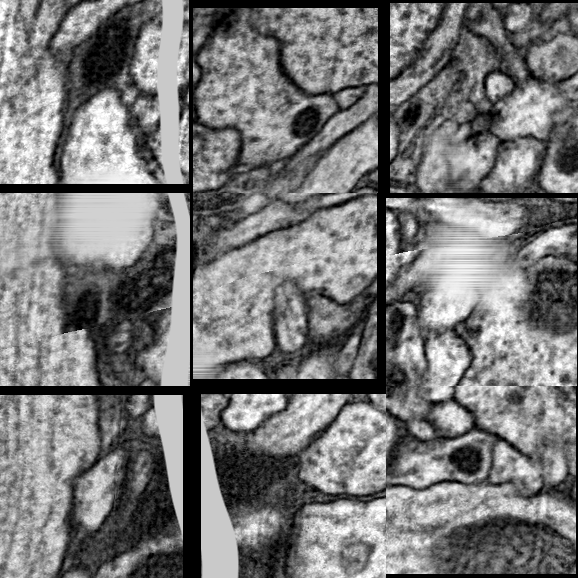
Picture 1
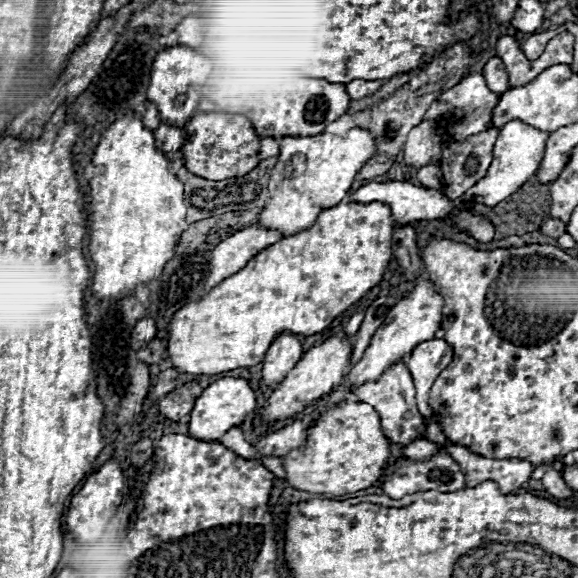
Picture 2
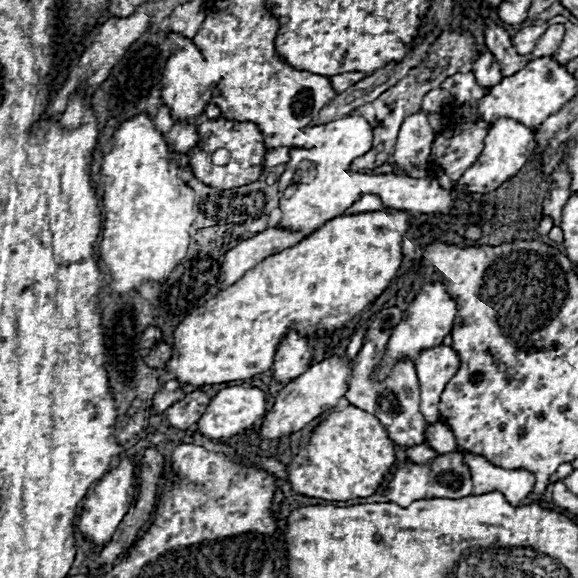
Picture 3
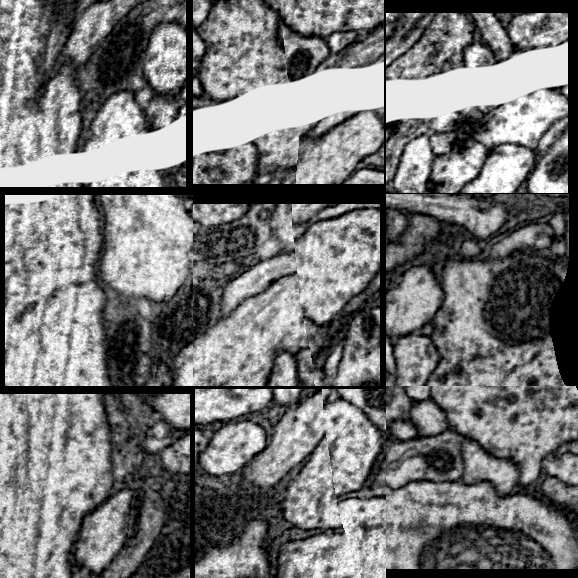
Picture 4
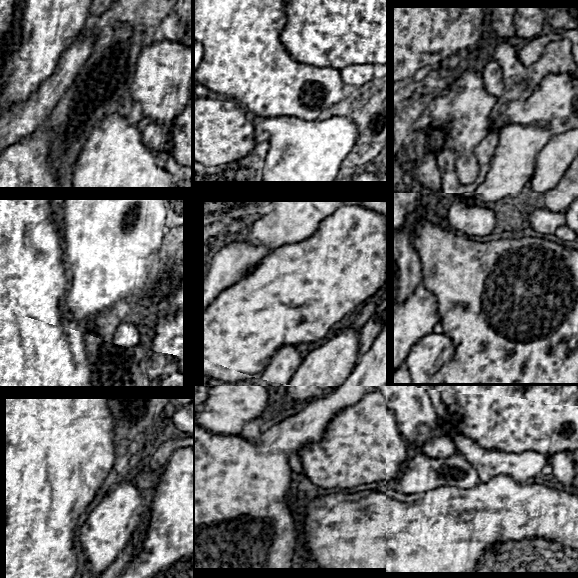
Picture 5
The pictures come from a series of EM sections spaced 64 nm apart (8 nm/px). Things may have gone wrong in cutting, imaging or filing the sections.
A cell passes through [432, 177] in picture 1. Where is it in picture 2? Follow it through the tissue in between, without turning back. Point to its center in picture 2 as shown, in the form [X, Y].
[425, 144]

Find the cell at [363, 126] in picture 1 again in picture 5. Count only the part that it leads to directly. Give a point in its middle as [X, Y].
[306, 156]

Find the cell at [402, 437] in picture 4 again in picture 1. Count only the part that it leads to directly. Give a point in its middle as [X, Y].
[421, 429]

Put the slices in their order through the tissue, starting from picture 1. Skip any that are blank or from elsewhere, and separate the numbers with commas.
1, 4, 3, 2, 5

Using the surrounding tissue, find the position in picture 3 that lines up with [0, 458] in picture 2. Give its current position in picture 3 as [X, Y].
[10, 465]

